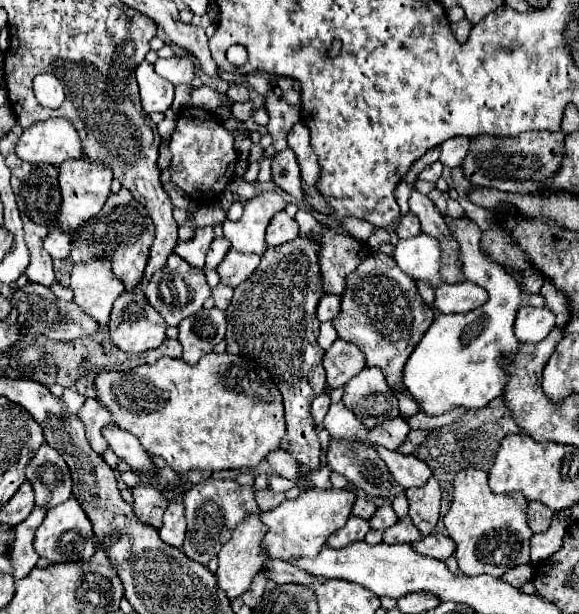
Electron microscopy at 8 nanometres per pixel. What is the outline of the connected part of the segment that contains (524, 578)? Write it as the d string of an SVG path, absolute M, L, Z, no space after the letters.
M519 565L519 567L511 569L511 571L507 571L507 575L503 575L501 579L503 579L505 583L513 585L513 587L521 587L521 585L527 583L531 577L533 577L531 565Z

